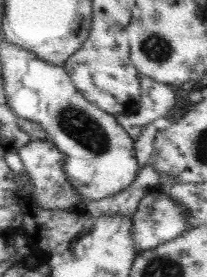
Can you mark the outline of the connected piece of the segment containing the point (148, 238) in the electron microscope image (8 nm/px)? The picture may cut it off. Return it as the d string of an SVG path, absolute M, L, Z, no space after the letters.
M156 190L142 198L131 220L138 252L172 241L190 228L185 205Z

